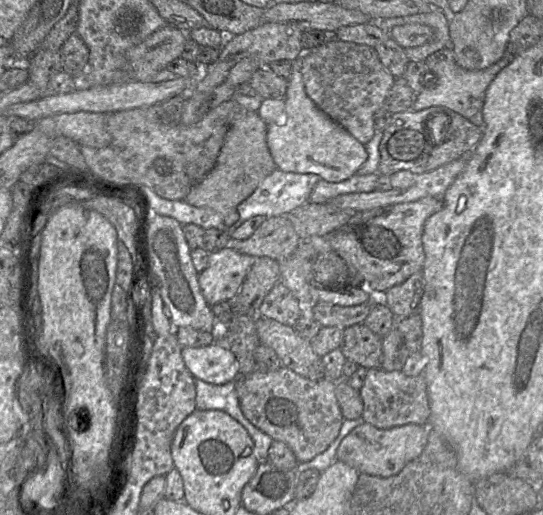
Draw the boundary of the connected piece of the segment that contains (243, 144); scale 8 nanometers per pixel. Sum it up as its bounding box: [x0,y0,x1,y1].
[184,108,277,226]

